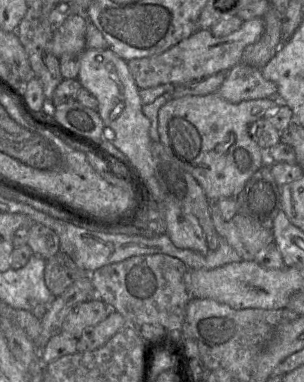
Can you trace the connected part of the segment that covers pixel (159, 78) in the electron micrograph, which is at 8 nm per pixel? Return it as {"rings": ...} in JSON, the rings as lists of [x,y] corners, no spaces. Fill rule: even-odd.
{"rings":[[[263,17],[244,21],[237,31],[224,37],[214,36],[209,29],[198,29],[190,37],[168,50],[157,55],[132,59],[128,61],[128,66],[139,89],[163,84],[176,86],[188,84],[220,72],[227,73],[242,62],[242,54],[246,46],[258,41],[263,32]]]}

